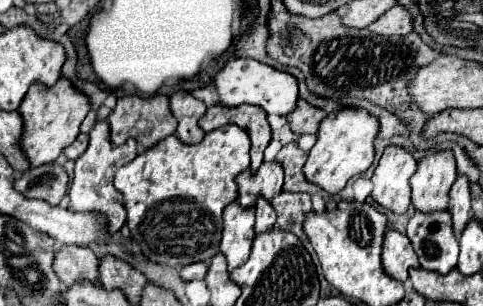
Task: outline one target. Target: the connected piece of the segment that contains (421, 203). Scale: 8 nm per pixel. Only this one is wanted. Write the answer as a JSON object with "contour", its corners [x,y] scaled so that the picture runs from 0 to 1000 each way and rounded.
{"contour":[[[901,490],[880,510],[851,582],[851,660],[867,693],[925,680],[930,621],[946,582],[946,536],[934,490]]]}

